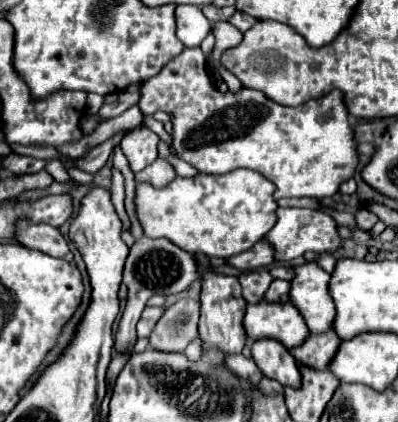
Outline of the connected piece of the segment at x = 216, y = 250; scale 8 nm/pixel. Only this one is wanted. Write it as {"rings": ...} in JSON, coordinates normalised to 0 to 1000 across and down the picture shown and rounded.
{"rings":[[[595,398],[560,417],[445,417],[410,445],[389,445],[369,431],[344,436],[339,507],[369,564],[420,564],[480,602],[580,611],[651,573],[691,531],[696,483],[686,455],[691,436],[616,398]]]}

